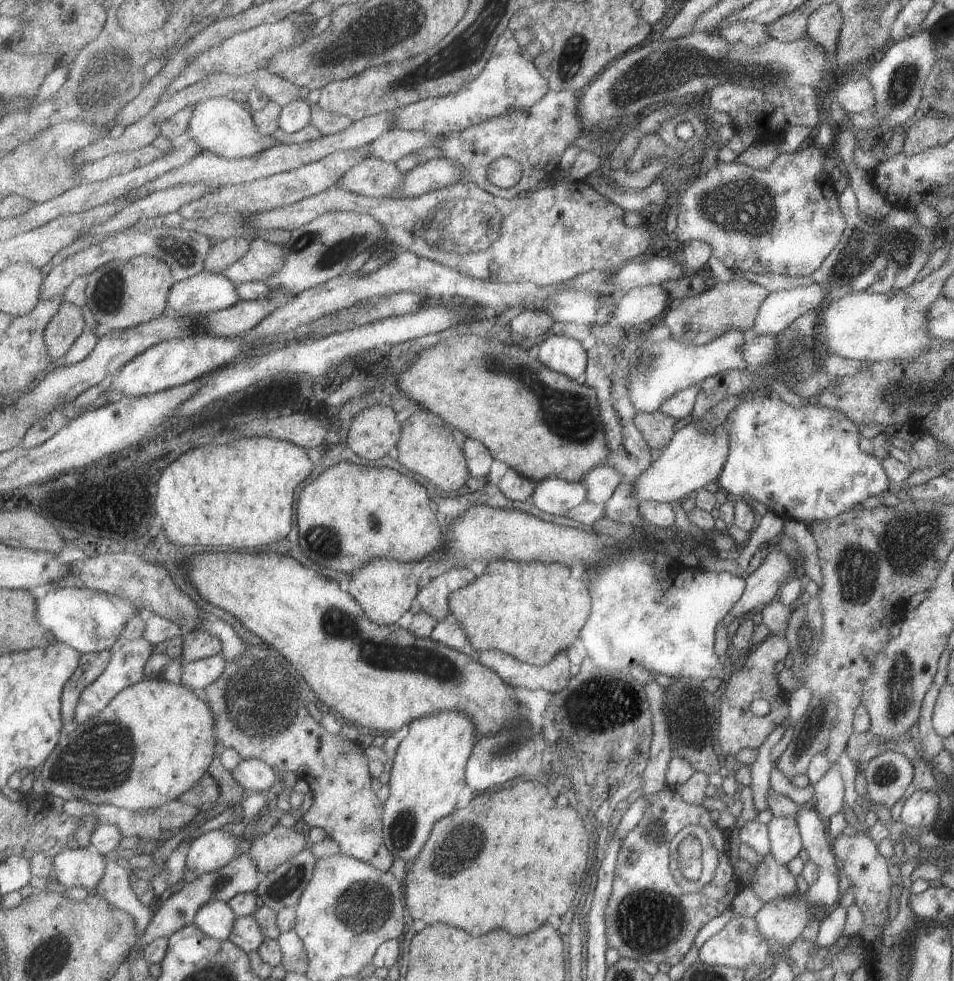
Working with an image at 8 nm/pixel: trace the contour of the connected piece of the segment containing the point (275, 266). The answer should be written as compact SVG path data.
M267 240L252 241L249 254L242 260L225 268L227 276L235 285L249 281L267 281L283 267L283 248Z

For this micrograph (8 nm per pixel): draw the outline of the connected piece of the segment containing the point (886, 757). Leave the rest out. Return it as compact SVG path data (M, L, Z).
M883 751L865 762L862 774L866 782L865 796L869 802L891 809L909 787L913 766L903 754Z

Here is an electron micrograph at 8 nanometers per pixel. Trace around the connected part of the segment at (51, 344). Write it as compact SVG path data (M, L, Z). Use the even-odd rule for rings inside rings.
M64 300L61 310L47 326L47 348L53 362L63 359L69 353L73 344L85 333L86 326L82 308Z

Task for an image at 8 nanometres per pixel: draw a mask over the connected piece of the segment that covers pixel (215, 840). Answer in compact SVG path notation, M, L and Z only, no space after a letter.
M222 828L203 833L191 846L187 868L193 871L196 877L224 868L237 858L241 839L246 839L247 836L247 832L236 836L229 831L223 831Z

